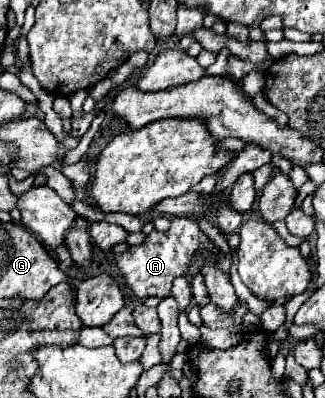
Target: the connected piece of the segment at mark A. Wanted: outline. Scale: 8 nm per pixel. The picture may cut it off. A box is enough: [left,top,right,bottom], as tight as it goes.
[117,219,213,299]

